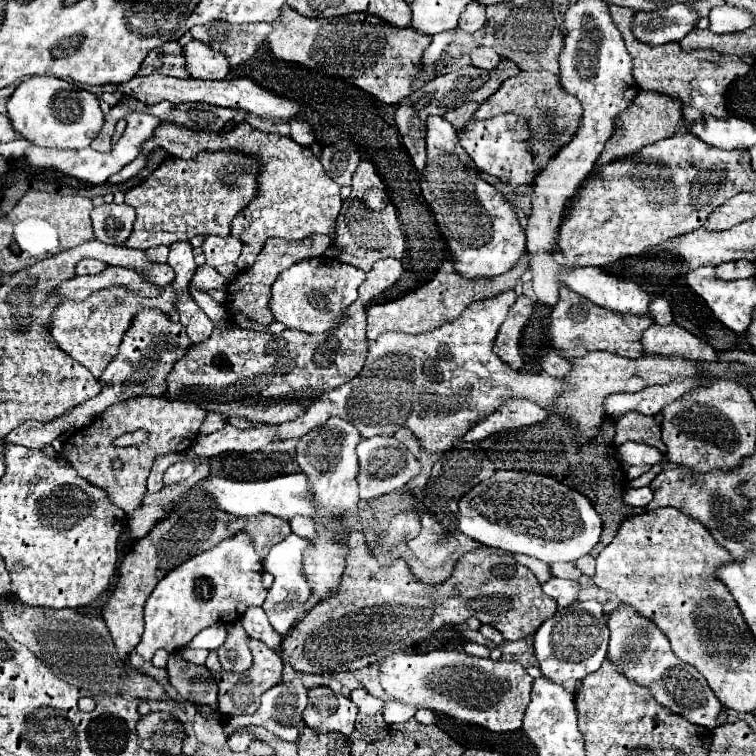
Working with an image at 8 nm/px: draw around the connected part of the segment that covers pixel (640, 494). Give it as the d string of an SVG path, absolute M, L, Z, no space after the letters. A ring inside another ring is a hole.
M630 488L624 494L624 502L628 506L644 508L644 506L648 506L652 502L652 490L650 488Z

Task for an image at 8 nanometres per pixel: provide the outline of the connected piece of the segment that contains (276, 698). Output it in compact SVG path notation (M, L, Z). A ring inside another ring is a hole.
M292 680L292 682L280 682L276 684L274 688L270 688L268 692L262 694L262 704L260 708L254 712L254 714L242 714L242 716L232 716L226 720L226 726L224 726L224 734L234 734L236 728L240 726L250 726L250 724L256 724L256 726L264 726L266 730L270 730L272 734L276 734L280 740L288 740L288 742L294 742L298 740L298 728L300 728L300 722L302 722L302 712L308 704L308 698L306 698L306 688L302 686L300 680Z

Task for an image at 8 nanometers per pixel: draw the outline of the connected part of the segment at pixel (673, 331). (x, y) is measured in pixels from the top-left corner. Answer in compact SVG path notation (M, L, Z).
M652 324L642 336L642 344L648 354L654 354L654 352L660 352L666 356L676 354L698 362L716 360L714 348L702 344L702 340L698 340L696 336L690 336L690 332L686 332L684 328L678 328L676 324L670 324L670 326Z

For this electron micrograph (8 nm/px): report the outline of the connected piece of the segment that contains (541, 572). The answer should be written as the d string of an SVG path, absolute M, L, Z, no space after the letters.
M514 556L514 558L516 558L520 564L528 566L528 568L536 574L536 578L538 578L540 584L544 584L544 582L548 582L548 580L552 578L550 566L548 566L546 562L542 562L542 560L534 560L534 558L530 558L530 556Z

